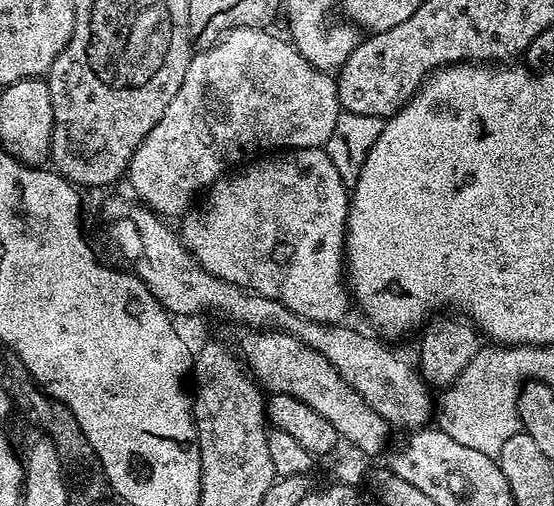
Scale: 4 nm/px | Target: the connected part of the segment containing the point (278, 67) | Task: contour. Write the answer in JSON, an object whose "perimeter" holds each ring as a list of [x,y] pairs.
{"perimeter":[[[262,27],[228,31],[225,36],[227,67],[192,65],[161,121],[149,129],[145,141],[141,141],[133,153],[131,164],[127,166],[126,182],[131,182],[132,189],[140,195],[138,198],[156,215],[182,216],[196,202],[198,191],[199,194],[206,192],[216,179],[228,174],[232,165],[242,164],[260,153],[278,153],[297,147],[326,148],[341,110],[336,76],[317,70],[301,57],[294,43],[286,38],[278,39],[269,32]]]}

